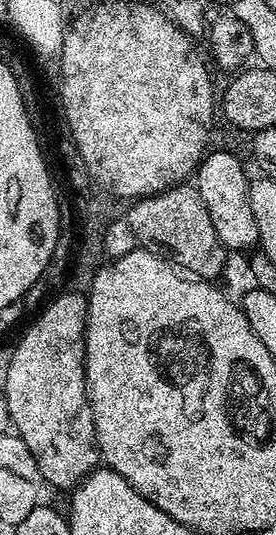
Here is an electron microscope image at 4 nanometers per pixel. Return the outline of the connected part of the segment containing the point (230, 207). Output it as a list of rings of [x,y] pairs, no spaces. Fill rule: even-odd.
[[[212,151],[198,164],[196,172],[198,196],[202,198],[204,205],[208,209],[208,217],[212,217],[212,229],[216,229],[216,237],[220,237],[222,246],[231,252],[246,250],[246,252],[249,252],[251,250],[249,247],[258,243],[258,226],[256,225],[256,217],[252,213],[252,205],[250,204],[250,183],[248,178],[246,179],[246,171],[242,168],[241,161],[232,152]]]

